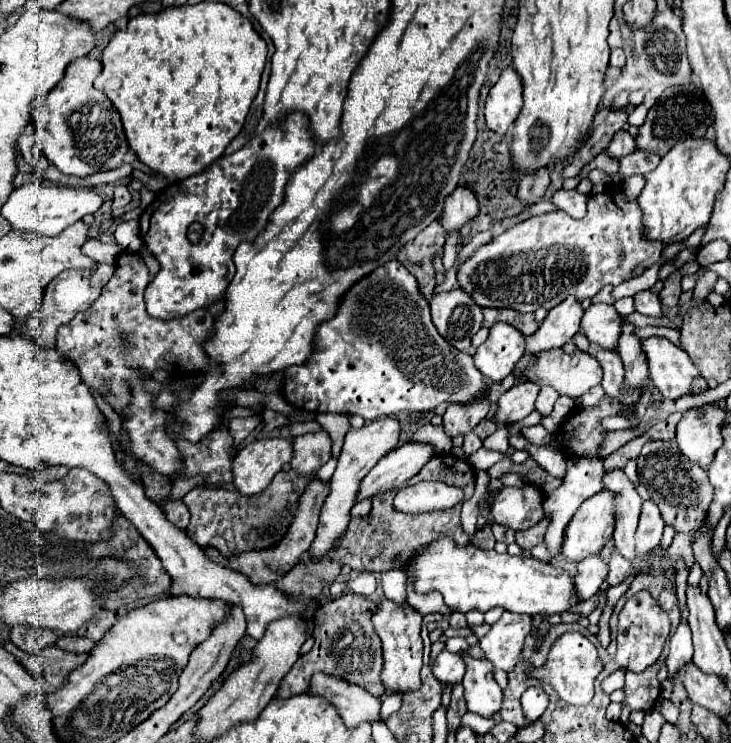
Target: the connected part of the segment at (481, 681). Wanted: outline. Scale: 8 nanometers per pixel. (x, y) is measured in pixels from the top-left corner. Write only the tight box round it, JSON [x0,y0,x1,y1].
[462,652,502,718]

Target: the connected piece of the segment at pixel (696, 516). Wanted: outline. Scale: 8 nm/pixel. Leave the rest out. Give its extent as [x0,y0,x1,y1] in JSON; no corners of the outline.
[638,442,712,532]

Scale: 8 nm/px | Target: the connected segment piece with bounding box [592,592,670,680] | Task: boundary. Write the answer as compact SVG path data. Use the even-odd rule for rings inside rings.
M640 592L634 598L630 598L618 617L616 654L608 656L608 652L592 636L592 642L596 644L600 656L606 656L606 670L604 670L604 674L598 680L606 678L608 674L616 672L618 668L626 668L628 666L632 672L642 672L648 666L652 666L660 658L660 654L662 654L662 648L664 648L664 642L668 638L668 632L670 632L668 614L664 614L664 610L656 604L656 600L648 592Z

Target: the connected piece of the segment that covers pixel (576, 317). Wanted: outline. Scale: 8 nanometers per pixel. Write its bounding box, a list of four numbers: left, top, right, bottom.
[526,296,582,354]

